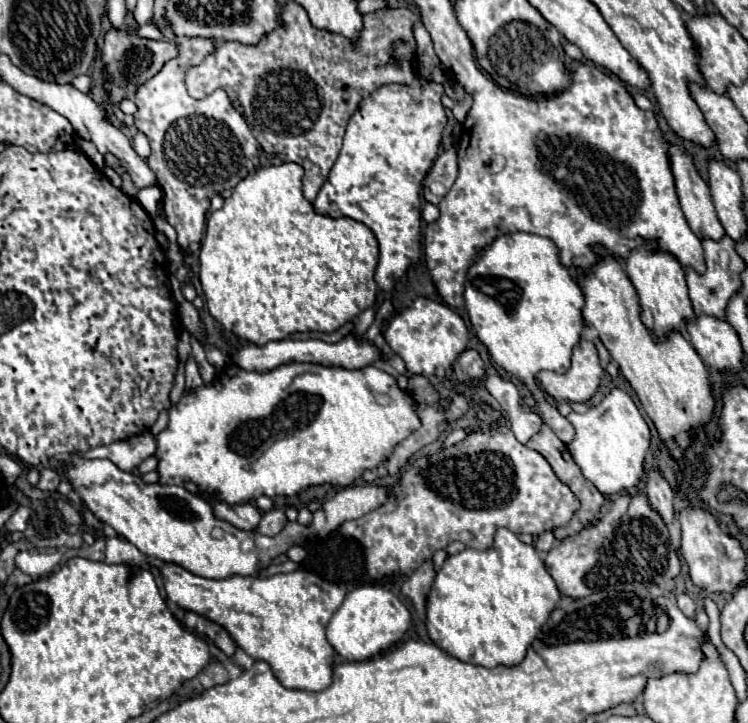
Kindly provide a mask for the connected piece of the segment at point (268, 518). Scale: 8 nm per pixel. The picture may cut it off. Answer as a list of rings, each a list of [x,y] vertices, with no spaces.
[[[270,509],[270,511],[262,513],[258,529],[254,529],[254,531],[262,533],[262,535],[278,535],[286,523],[288,523],[288,519],[282,509]]]

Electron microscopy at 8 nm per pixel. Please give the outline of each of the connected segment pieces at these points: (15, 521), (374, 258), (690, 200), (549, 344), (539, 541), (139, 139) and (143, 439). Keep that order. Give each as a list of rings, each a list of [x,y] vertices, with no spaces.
[[[18,507],[18,511],[4,525],[4,531],[24,531],[28,525],[28,517],[30,517],[30,507]]]
[[[280,163],[280,165],[258,167],[258,169],[254,169],[254,173],[250,173],[246,179],[242,179],[234,187],[232,197],[224,201],[222,209],[208,215],[206,235],[204,235],[204,241],[200,247],[200,273],[198,273],[202,289],[204,289],[208,311],[220,323],[222,329],[226,329],[226,331],[234,333],[238,339],[250,341],[254,345],[266,345],[270,341],[280,341],[280,339],[286,339],[290,333],[296,333],[296,331],[332,333],[338,327],[352,321],[358,315],[358,309],[362,313],[364,309],[372,307],[376,301],[378,285],[374,281],[374,271],[378,265],[378,241],[376,241],[374,233],[364,223],[354,221],[350,217],[334,219],[334,217],[316,213],[312,203],[306,201],[306,197],[302,195],[302,175],[304,175],[304,169],[298,163]]]
[[[674,145],[670,147],[670,161],[672,161],[672,173],[676,179],[680,205],[690,229],[702,241],[704,239],[720,241],[726,235],[726,231],[718,221],[706,181],[698,175],[692,159],[686,153],[682,153],[680,147]]]
[[[512,233],[498,237],[468,269],[464,299],[472,327],[478,339],[488,347],[492,359],[502,369],[524,381],[524,385],[532,391],[536,391],[534,377],[538,371],[548,369],[554,373],[566,373],[570,369],[572,349],[578,345],[586,325],[582,319],[584,295],[568,269],[560,263],[558,247],[550,239],[530,233]]]
[[[546,531],[546,533],[540,533],[536,539],[534,539],[534,547],[538,551],[550,551],[554,545],[554,535],[552,531]]]
[[[140,131],[134,135],[134,145],[132,145],[132,147],[134,147],[134,151],[136,151],[140,157],[144,157],[144,159],[150,155],[150,141],[148,141],[148,137],[146,137],[144,133],[140,133]]]
[[[150,431],[142,435],[132,435],[122,441],[114,441],[110,445],[94,447],[82,457],[86,459],[110,459],[114,461],[122,471],[134,471],[144,459],[156,453],[156,439]]]

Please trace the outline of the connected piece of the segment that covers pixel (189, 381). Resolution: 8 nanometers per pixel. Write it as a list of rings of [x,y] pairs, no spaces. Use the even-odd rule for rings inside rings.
[[[190,357],[188,363],[186,363],[186,389],[198,389],[202,387],[202,379],[200,379],[200,373],[198,373],[198,367],[194,363],[194,359]]]

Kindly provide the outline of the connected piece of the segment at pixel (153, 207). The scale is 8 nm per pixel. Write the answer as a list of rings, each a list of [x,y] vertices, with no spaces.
[[[144,187],[144,189],[138,191],[136,199],[138,199],[140,205],[148,211],[150,217],[156,217],[156,213],[158,213],[158,203],[160,203],[160,199],[162,199],[162,191],[160,191],[158,187]]]

